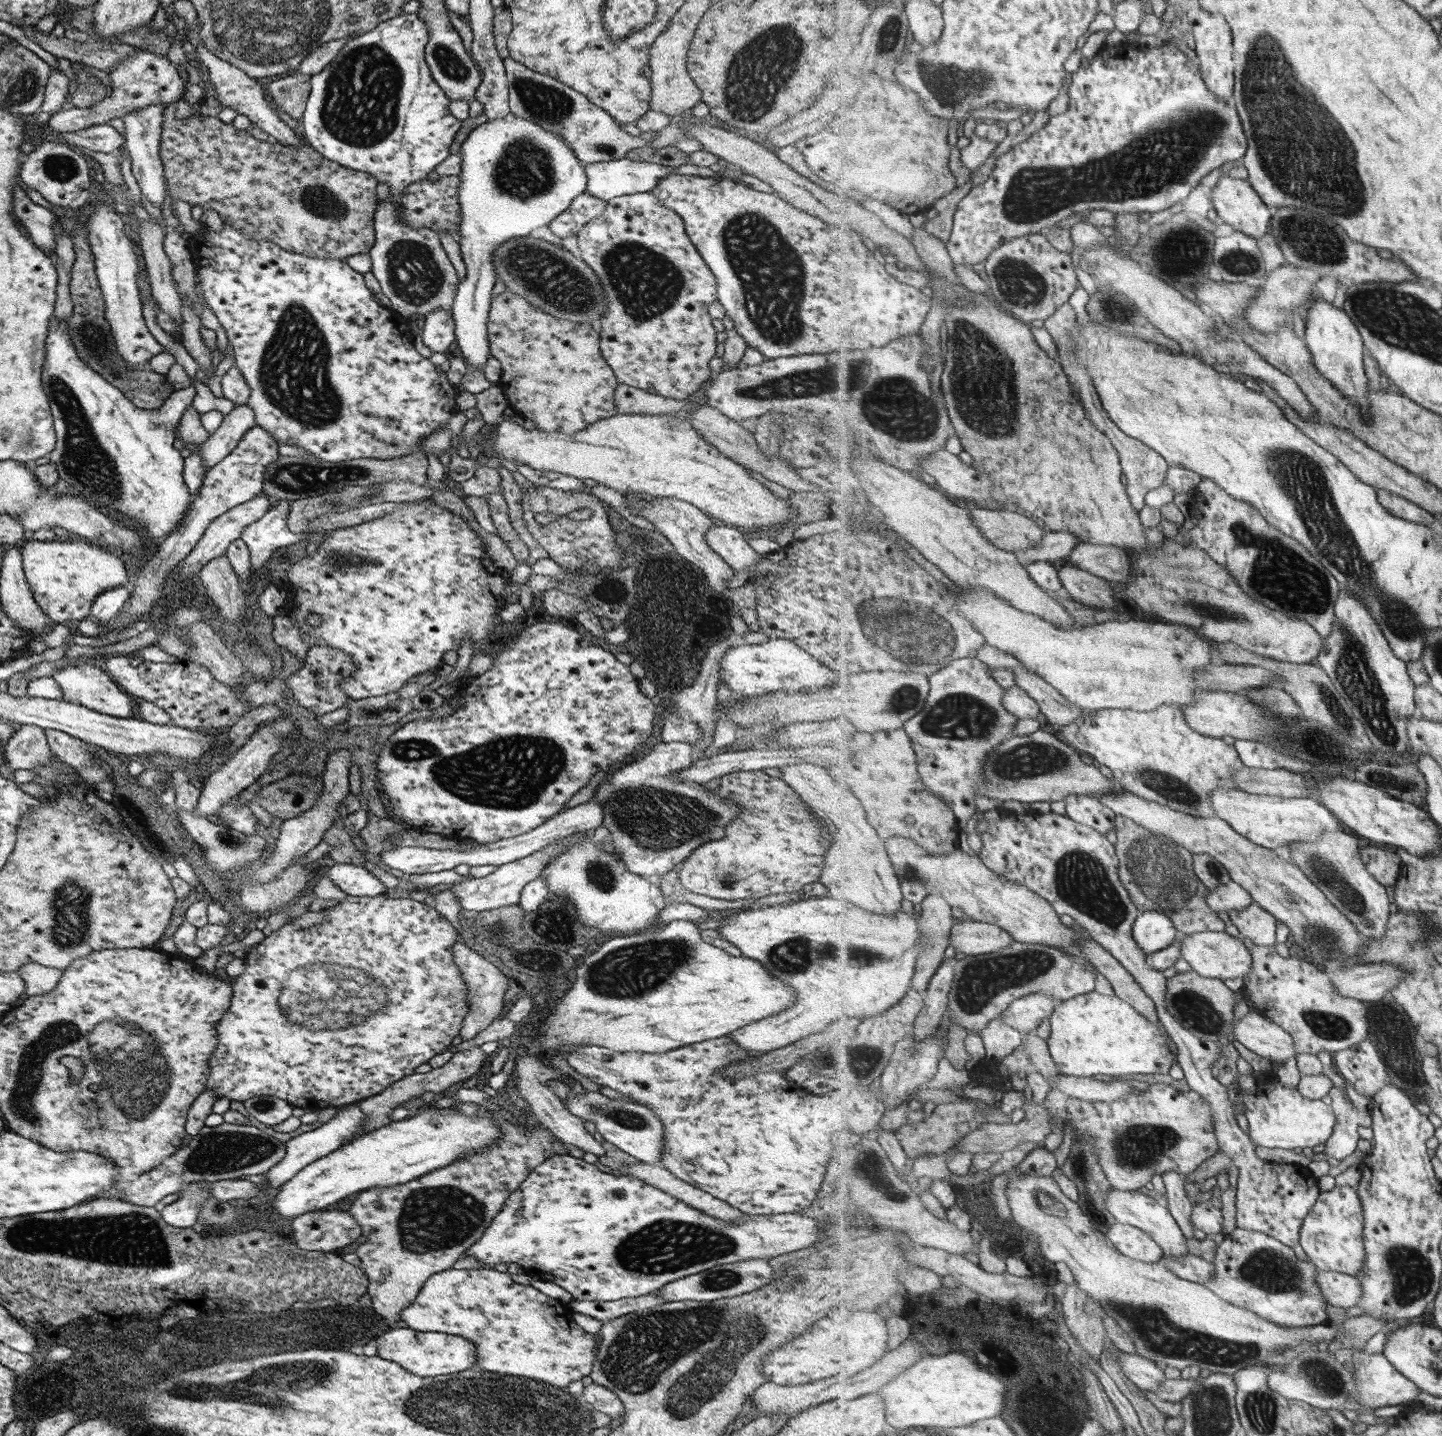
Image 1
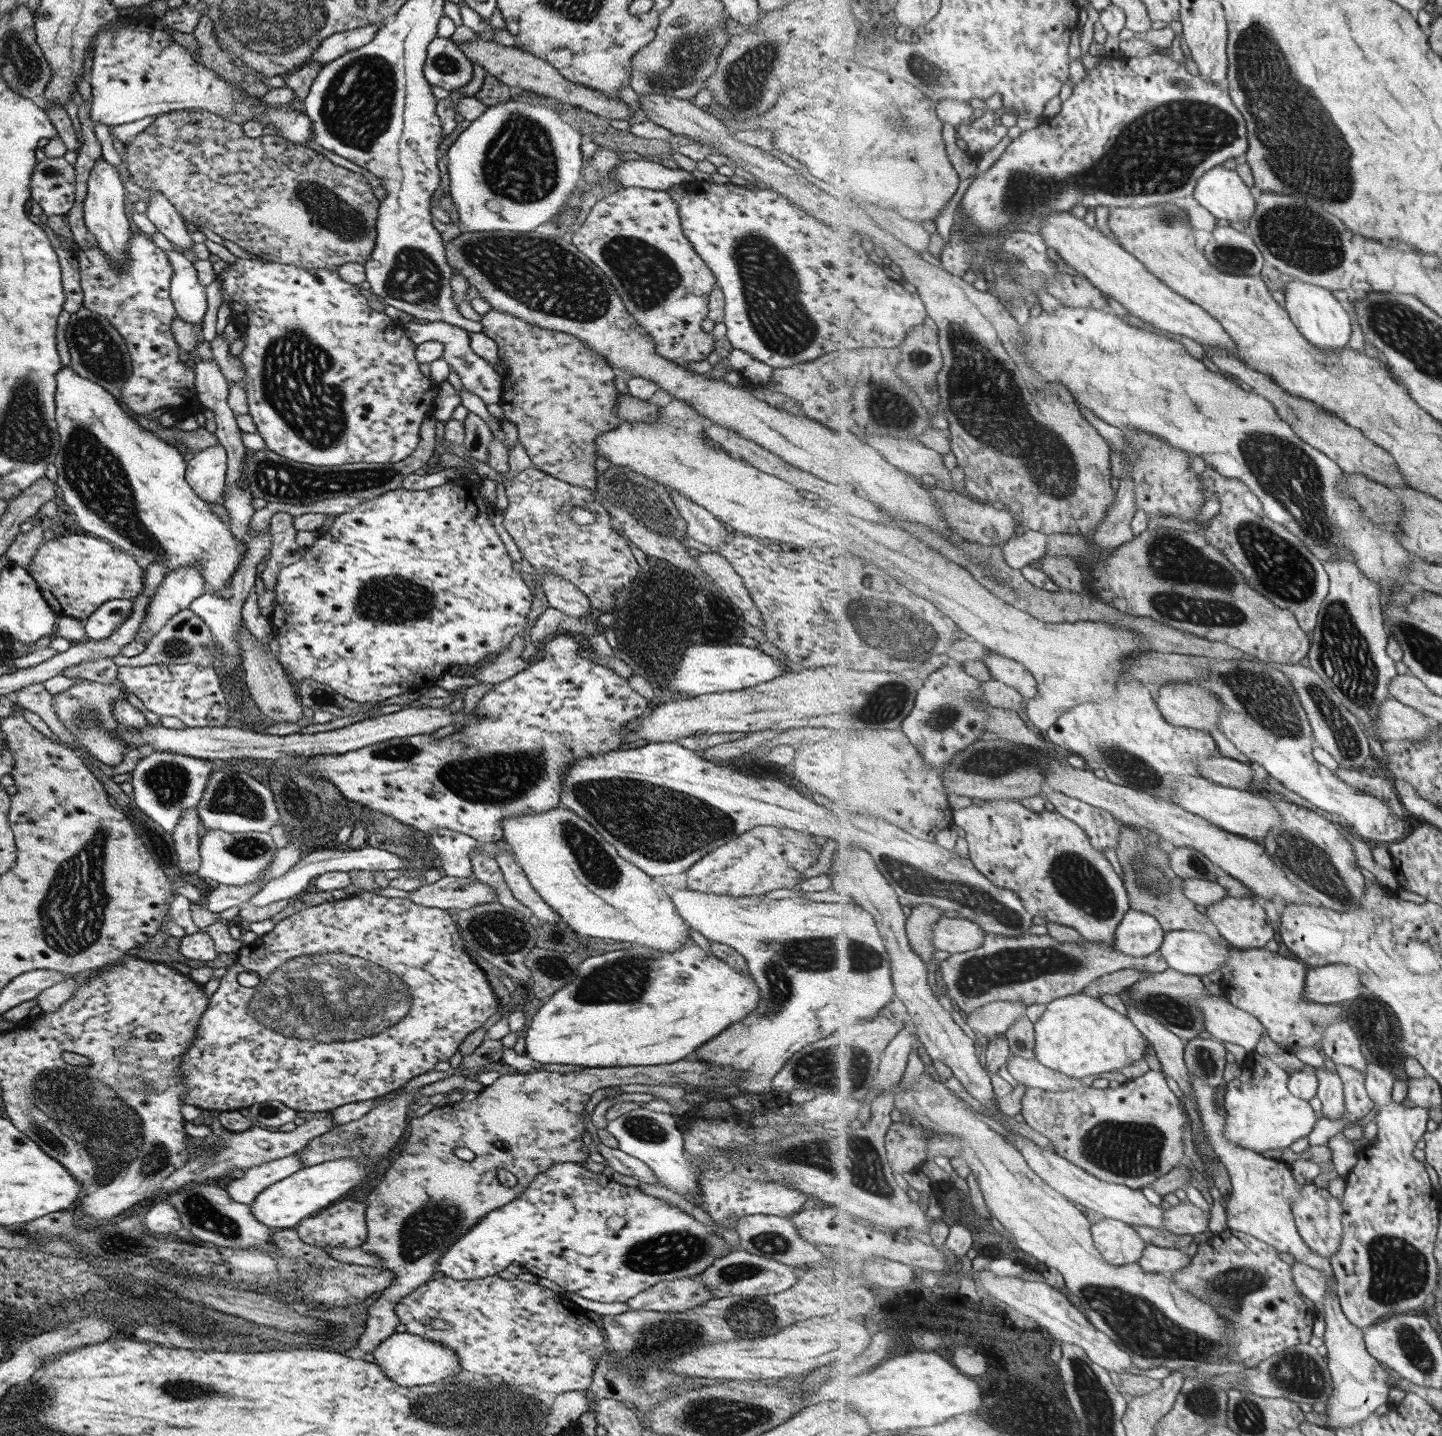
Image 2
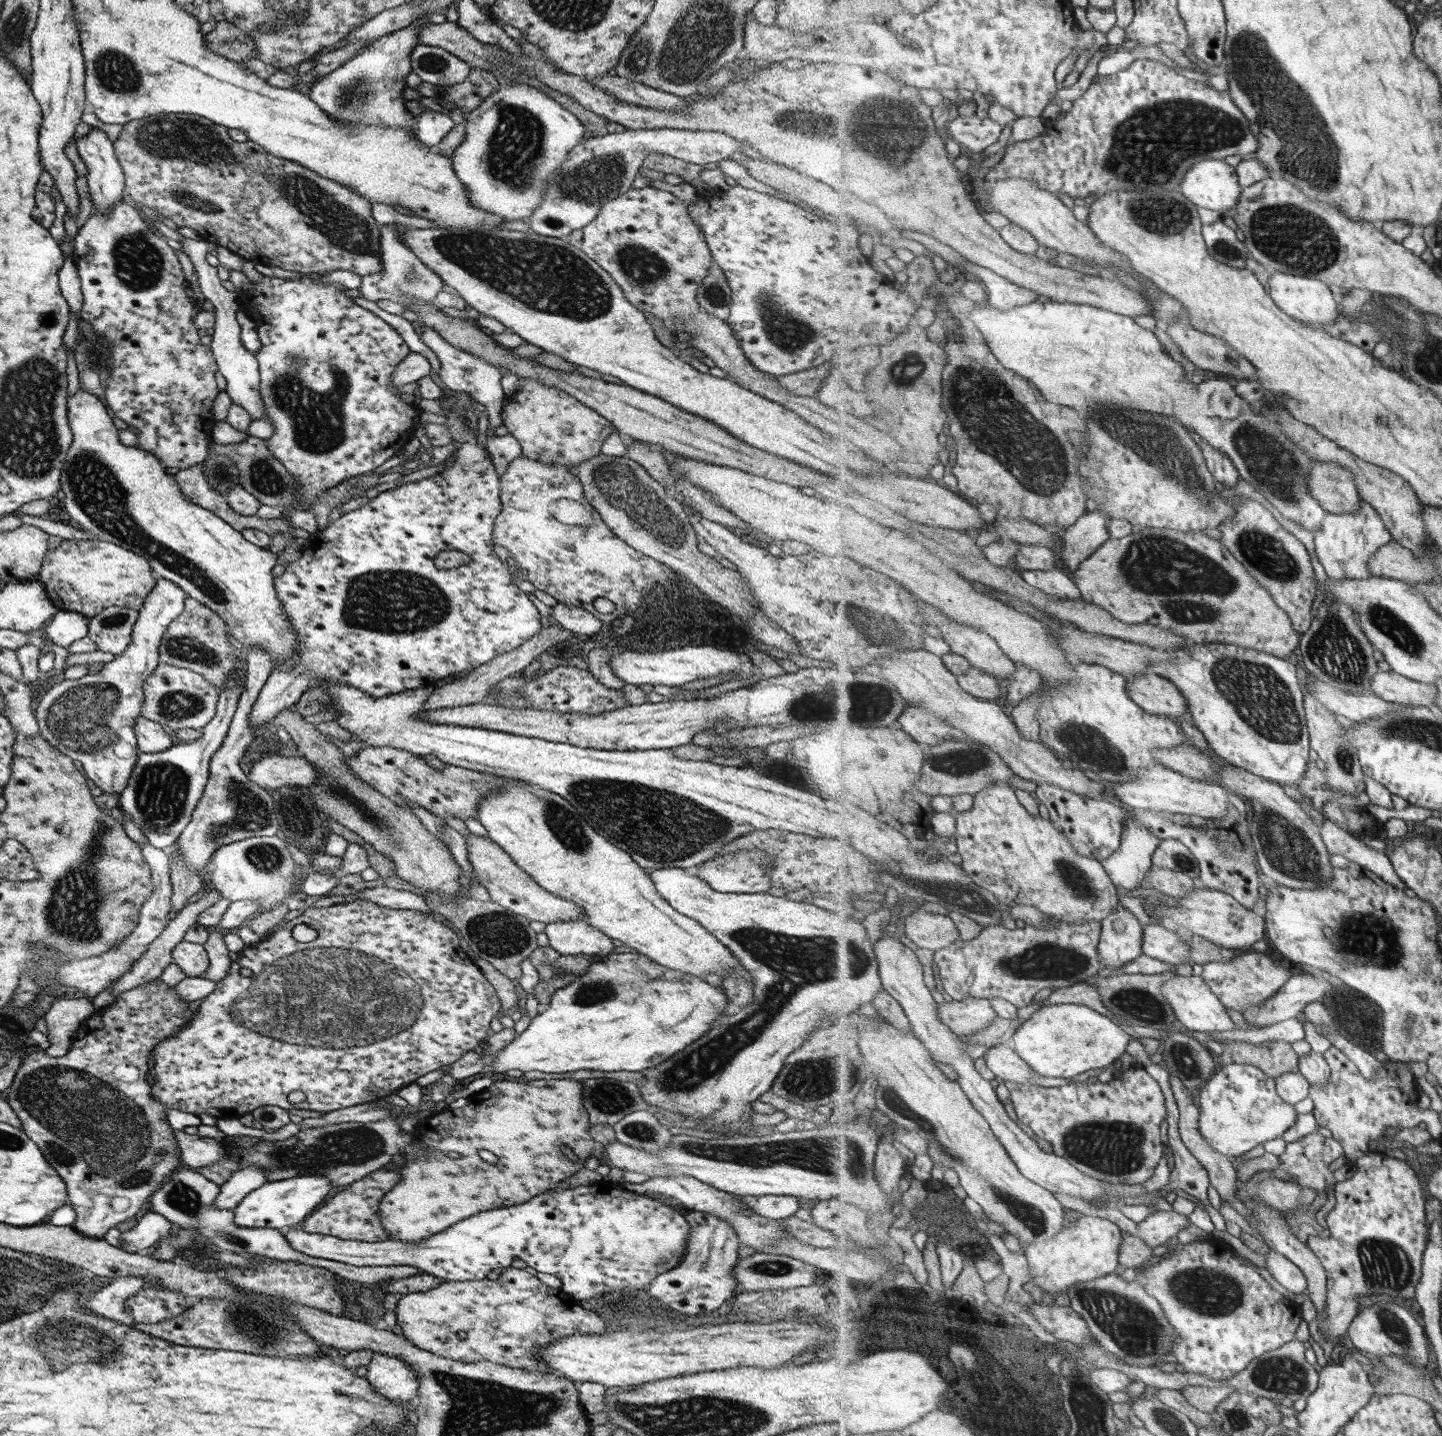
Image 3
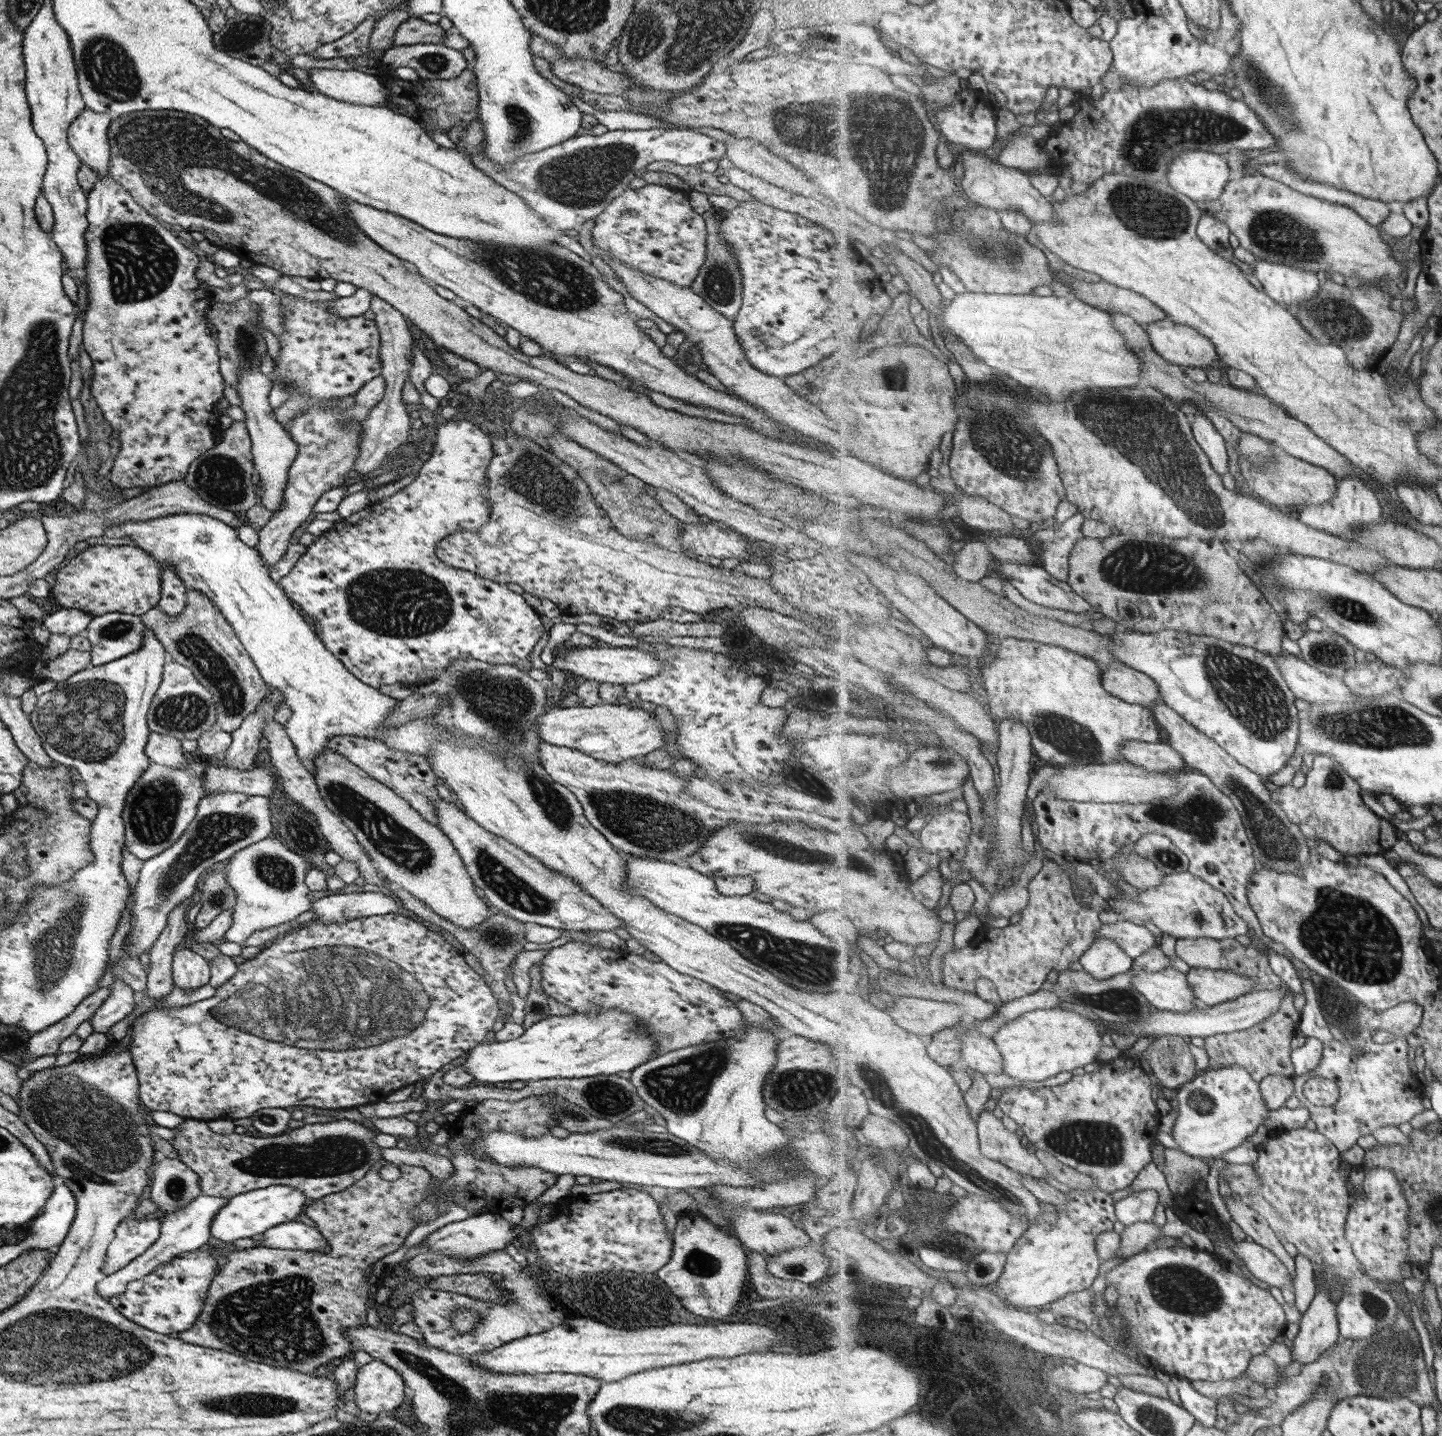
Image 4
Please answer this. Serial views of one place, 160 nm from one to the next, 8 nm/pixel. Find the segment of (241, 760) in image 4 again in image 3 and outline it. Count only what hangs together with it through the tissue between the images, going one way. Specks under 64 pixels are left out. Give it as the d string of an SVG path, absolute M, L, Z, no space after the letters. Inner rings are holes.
M459 392L450 410L445 412L445 426L452 436L452 443L454 441L459 442L455 452L443 457L443 461L445 461L449 456L455 455L453 465L445 467L443 471L439 471L433 476L385 490L377 494L372 500L370 499L364 506L359 506L357 510L342 514L337 520L333 520L331 524L328 524L326 529L321 529L315 534L311 534L308 542L301 547L301 557L296 562L289 563L281 572L281 575L274 579L273 583L277 600L281 603L282 612L287 615L291 631L296 634L296 647L292 655L289 655L284 661L281 661L270 670L269 676L252 704L248 714L248 723L254 736L260 734L257 728L261 724L269 722L273 724L272 720L275 715L278 715L278 712L281 712L289 705L293 705L302 692L305 692L314 684L320 684L322 680L348 684L373 698L397 694L407 689L434 686L447 681L451 677L456 677L458 674L467 673L472 668L489 662L494 656L511 651L512 648L518 647L519 644L524 643L527 639L533 638L541 630L539 612L535 605L530 601L527 594L513 584L507 564L501 562L491 552L493 522L501 509L498 498L498 476L493 471L489 453L477 443L475 435L470 431L473 423L471 413L467 409L470 402L474 402L474 400L466 392ZM447 550L461 552L473 562L457 568L437 569L433 562L434 557L437 553Z

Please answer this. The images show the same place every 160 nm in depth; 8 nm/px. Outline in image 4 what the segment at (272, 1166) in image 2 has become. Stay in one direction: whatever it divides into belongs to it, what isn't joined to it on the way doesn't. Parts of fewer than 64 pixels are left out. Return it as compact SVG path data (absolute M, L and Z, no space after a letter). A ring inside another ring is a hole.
M200 1193L187 1206L182 1206L182 1208L166 1214L160 1222L160 1236L157 1240L145 1252L130 1260L123 1268L104 1275L96 1284L97 1294L103 1300L108 1301L112 1296L121 1294L129 1281L141 1279L146 1274L156 1270L160 1264L179 1256L182 1252L197 1250L210 1239L209 1227L212 1218L228 1199L227 1197L212 1197Z

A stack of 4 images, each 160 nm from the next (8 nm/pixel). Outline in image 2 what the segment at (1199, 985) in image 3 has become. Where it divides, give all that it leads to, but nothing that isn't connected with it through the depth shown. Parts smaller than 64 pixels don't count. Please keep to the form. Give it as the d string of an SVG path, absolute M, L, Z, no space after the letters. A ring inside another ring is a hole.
M1211 996L1197 999L1197 1006L1205 1014L1205 1030L1213 1039L1234 1043L1247 1052L1255 1052L1261 1038L1268 1035L1261 1021L1249 1012L1237 1008L1229 1000Z

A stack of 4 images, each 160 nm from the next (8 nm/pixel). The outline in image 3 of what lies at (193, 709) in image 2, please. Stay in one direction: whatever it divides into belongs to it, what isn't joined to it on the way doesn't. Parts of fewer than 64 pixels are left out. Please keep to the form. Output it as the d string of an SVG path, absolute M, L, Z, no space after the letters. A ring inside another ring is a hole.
M157 663L152 675L144 680L142 691L143 702L140 715L160 725L169 726L172 730L178 728L202 730L216 711L218 690L210 685L210 682L205 680L201 674L191 672L187 668Z

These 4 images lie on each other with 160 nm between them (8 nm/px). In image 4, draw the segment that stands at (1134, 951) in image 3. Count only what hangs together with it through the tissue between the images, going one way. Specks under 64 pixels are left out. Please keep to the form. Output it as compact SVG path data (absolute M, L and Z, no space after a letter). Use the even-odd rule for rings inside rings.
M1100 938L1081 957L1079 963L1093 978L1108 981L1113 976L1133 970L1134 960L1117 941Z

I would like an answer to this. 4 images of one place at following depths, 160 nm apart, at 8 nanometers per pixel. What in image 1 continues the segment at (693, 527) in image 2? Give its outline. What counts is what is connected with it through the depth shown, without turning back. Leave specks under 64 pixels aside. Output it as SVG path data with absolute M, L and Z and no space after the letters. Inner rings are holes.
M725 525L709 527L709 530L705 531L704 539L708 548L738 574L747 573L749 567L759 561L760 556L747 545L744 537L744 531Z

